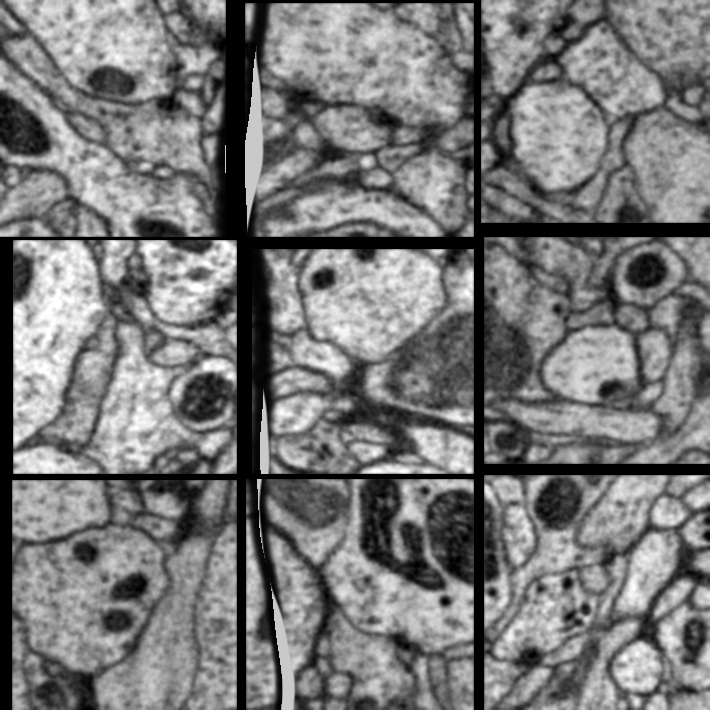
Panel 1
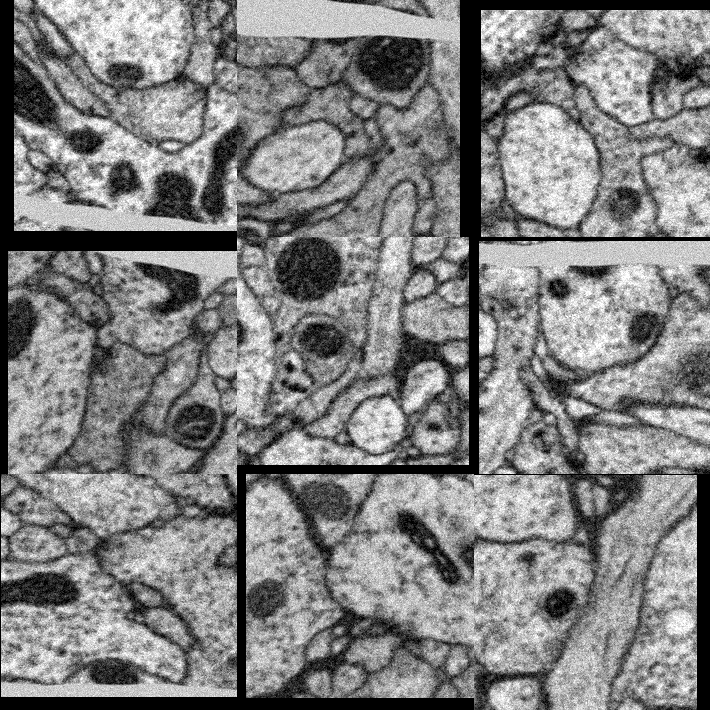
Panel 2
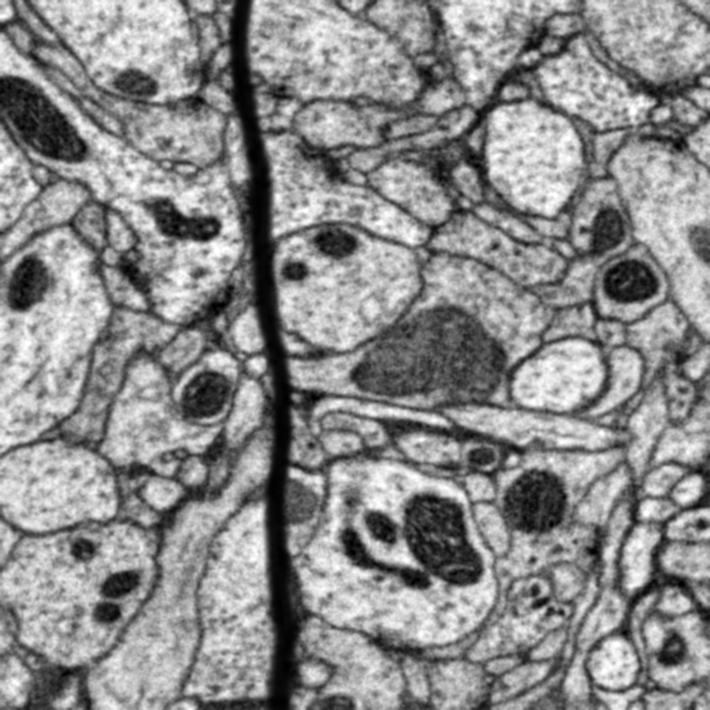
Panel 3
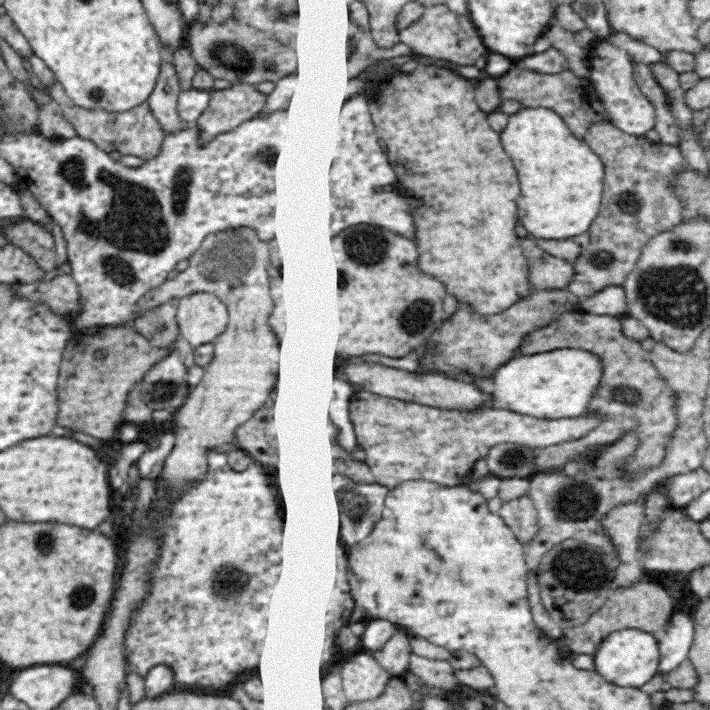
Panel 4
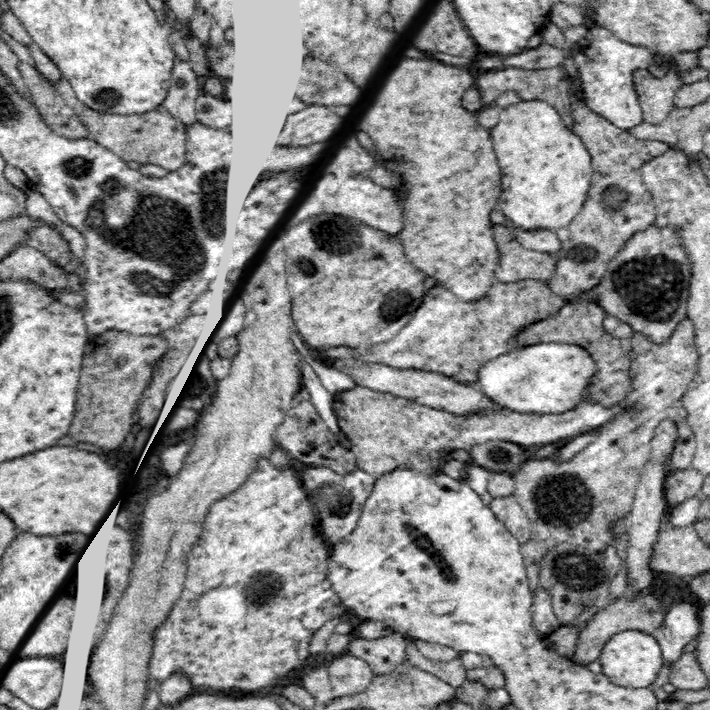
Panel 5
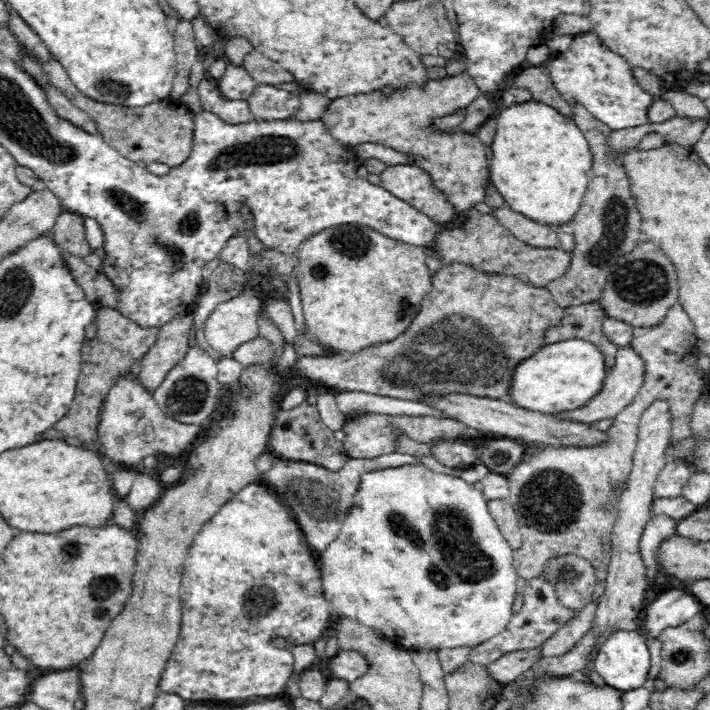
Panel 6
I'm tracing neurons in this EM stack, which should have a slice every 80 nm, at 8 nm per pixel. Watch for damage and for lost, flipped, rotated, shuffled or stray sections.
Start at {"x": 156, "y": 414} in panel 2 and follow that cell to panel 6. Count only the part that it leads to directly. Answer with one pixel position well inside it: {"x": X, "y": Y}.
{"x": 173, "y": 343}

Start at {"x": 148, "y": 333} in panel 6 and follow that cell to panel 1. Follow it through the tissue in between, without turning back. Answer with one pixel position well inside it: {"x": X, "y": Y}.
{"x": 89, "y": 381}

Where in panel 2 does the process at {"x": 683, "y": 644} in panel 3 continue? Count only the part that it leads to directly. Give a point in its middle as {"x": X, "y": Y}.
{"x": 433, "y": 436}

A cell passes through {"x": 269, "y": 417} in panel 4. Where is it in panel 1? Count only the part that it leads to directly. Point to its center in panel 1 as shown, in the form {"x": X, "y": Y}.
{"x": 321, "y": 452}

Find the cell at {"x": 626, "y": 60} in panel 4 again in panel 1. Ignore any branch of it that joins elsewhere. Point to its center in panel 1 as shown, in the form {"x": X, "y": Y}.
{"x": 597, "y": 63}

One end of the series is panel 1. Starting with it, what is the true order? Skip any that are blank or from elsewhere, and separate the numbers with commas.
1, 3, 6, 2, 5, 4

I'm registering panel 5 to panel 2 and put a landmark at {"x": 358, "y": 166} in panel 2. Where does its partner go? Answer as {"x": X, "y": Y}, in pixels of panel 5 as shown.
{"x": 618, "y": 390}

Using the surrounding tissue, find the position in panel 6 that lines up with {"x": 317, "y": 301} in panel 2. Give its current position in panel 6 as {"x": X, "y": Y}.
{"x": 560, "y": 534}

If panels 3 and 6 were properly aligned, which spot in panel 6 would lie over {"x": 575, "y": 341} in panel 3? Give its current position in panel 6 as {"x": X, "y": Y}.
{"x": 584, "y": 340}

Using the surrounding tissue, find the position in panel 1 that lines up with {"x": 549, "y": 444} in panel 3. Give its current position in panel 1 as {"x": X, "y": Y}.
{"x": 574, "y": 433}

